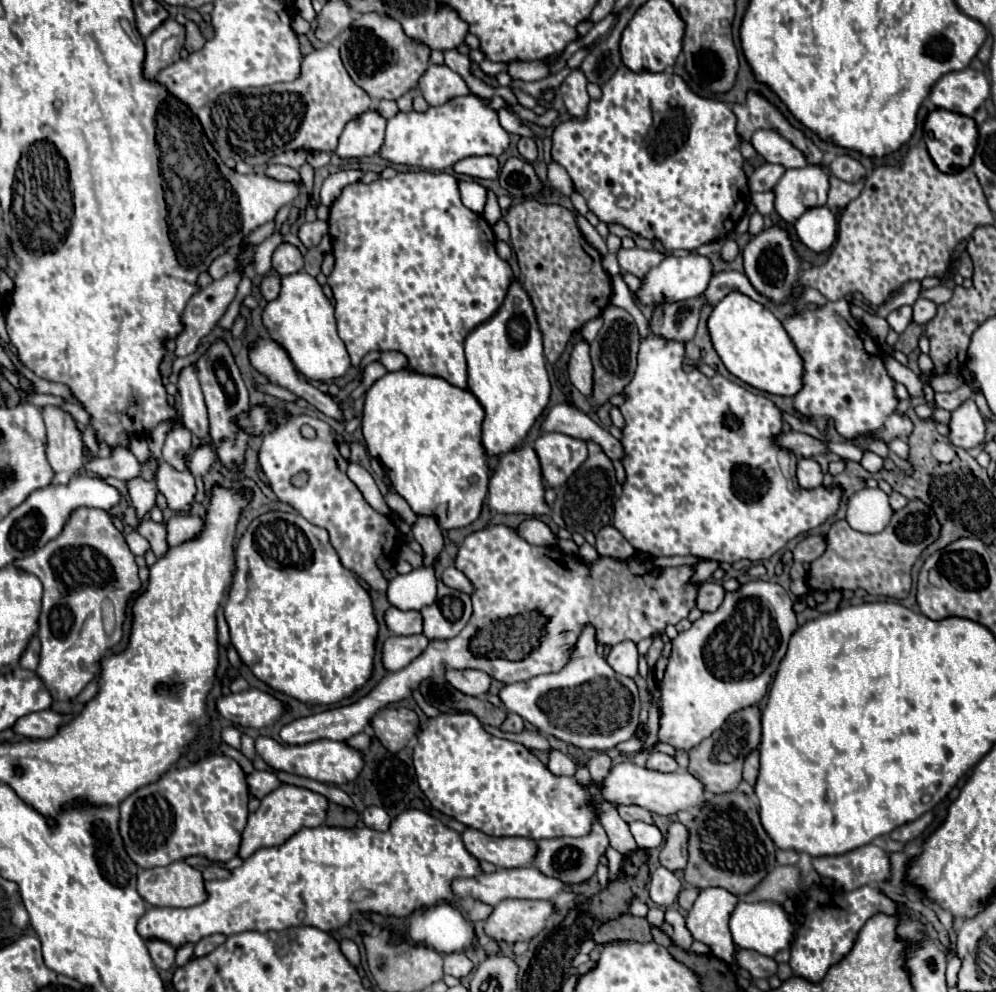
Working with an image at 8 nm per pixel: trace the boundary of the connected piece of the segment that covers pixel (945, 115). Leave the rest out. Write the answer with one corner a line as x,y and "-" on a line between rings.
934,110
928,114
926,124
924,124
924,142
928,146
928,152
934,164
942,172
954,174
972,164
976,144
978,144
978,126
968,116
958,116
956,112
946,112
946,110

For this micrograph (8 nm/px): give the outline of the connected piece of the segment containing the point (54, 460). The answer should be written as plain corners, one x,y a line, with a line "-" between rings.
44,406
42,408
42,416
44,416
44,424
48,430
48,444
46,444
46,456
48,462
54,470
54,480
52,484
68,484
74,476
78,476
78,470
84,464
84,456
82,456
82,434
76,430
76,424
72,420
70,414
58,410
56,406

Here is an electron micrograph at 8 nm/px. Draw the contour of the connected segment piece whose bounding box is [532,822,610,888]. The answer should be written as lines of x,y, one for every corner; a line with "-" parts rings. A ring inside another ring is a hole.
596,822
592,826
592,832
588,836
582,836
582,838
540,840
532,866
538,868
544,876
554,876
556,880
562,880
562,884
566,884
568,888
574,888
574,886
588,882
596,874
596,866
598,866
600,858
604,856
604,852
608,850
608,846
610,846
608,834
602,828
602,824

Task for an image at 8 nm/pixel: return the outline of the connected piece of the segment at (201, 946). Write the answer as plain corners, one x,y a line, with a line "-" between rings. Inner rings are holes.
214,934
214,936
208,936
208,938
202,938
196,948
194,948
194,956
192,958
198,958
198,956
208,956
218,944
222,944
226,940
224,934

